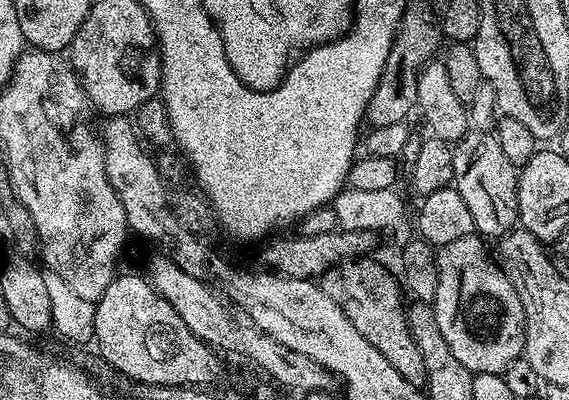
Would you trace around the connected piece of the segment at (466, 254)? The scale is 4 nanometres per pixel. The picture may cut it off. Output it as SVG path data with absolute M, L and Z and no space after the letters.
M473 233L458 241L450 241L450 245L439 248L436 253L436 295L432 298L434 317L438 317L438 329L442 329L442 337L446 337L446 345L450 345L450 353L466 365L466 369L475 374L501 374L510 365L510 361L521 358L524 353L524 310L522 301L514 289L514 285L503 271L497 260L488 256L487 242L479 234Z

